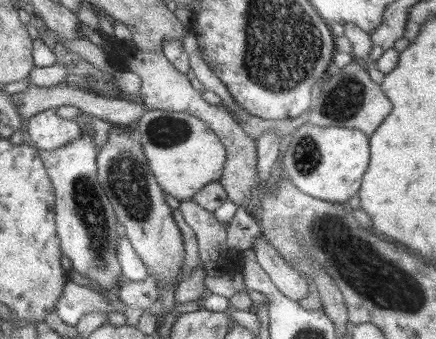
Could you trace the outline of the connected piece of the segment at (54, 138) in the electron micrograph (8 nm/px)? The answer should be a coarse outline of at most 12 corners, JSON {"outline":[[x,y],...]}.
{"outline":[[55,109],[27,119],[31,144],[58,149],[81,134]]}

